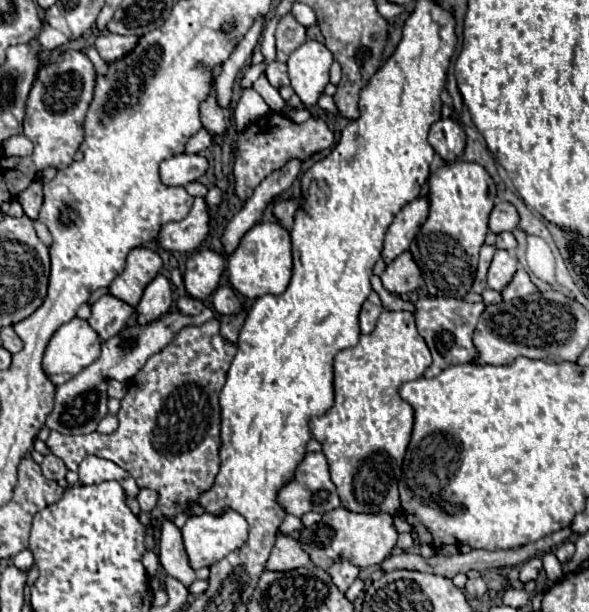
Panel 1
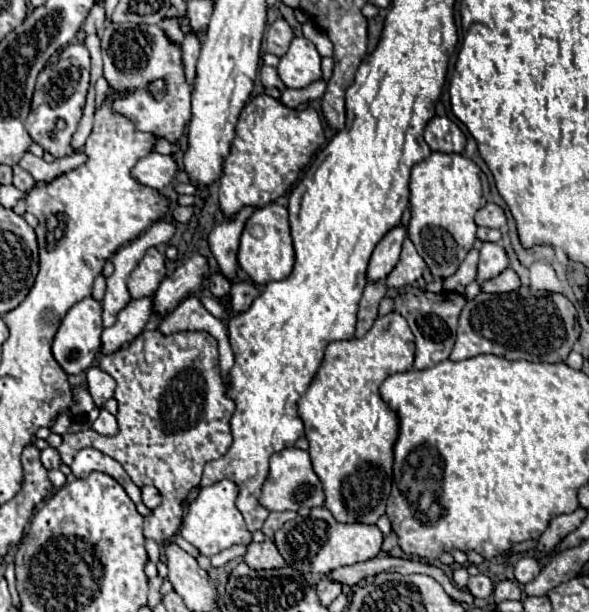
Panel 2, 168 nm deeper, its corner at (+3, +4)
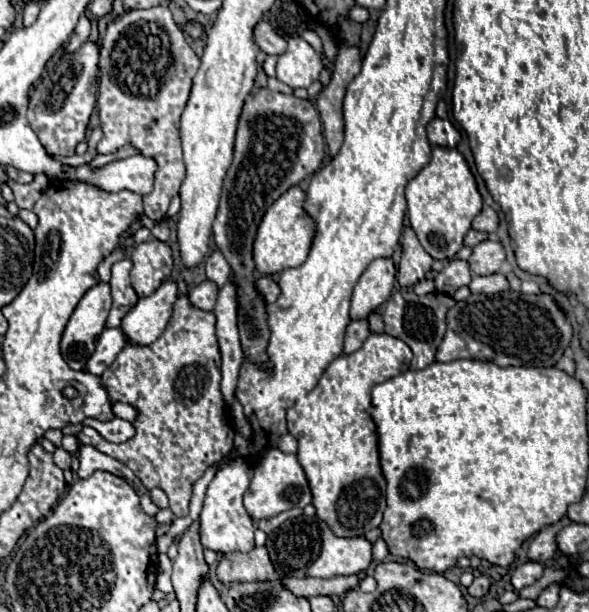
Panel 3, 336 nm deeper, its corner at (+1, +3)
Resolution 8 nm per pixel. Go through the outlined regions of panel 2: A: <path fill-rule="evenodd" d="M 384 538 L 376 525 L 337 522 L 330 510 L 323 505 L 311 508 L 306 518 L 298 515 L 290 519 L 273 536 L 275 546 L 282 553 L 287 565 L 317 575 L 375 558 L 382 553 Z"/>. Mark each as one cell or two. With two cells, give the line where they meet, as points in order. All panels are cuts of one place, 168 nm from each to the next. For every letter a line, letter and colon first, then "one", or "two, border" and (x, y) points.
A: one

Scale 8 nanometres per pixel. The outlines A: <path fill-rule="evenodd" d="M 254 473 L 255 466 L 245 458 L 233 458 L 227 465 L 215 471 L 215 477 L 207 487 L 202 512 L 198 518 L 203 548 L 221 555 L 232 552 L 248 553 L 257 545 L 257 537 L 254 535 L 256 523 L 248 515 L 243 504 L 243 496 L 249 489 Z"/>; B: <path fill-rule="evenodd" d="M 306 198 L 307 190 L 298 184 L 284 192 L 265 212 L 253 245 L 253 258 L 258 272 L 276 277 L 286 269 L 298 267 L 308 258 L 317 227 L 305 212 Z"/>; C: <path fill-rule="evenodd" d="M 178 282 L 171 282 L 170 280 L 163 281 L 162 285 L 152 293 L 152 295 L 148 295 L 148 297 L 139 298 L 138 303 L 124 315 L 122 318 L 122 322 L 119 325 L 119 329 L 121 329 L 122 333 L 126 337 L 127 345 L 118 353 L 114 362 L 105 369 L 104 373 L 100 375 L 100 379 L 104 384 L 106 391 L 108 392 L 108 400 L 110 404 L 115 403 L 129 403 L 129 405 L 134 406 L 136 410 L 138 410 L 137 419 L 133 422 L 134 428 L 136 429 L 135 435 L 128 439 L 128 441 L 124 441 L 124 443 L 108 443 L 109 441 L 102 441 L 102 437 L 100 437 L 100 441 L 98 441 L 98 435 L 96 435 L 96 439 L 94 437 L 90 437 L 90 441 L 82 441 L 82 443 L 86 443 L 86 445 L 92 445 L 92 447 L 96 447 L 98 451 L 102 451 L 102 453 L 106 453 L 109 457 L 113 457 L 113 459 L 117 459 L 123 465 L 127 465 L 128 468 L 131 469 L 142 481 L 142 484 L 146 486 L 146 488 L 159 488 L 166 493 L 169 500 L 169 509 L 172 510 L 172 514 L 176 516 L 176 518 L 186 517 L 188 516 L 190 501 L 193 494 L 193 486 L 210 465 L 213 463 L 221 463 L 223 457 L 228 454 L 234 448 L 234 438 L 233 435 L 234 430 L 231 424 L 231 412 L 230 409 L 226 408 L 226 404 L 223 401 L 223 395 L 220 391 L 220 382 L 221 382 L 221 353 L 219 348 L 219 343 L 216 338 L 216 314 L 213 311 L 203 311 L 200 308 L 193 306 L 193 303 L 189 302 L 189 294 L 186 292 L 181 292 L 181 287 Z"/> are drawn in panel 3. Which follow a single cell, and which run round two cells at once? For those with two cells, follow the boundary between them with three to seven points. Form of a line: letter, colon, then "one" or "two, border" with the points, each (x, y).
A: one
B: one
C: two, border (180, 291), (173, 302), (169, 321), (157, 339), (147, 345), (127, 344)

